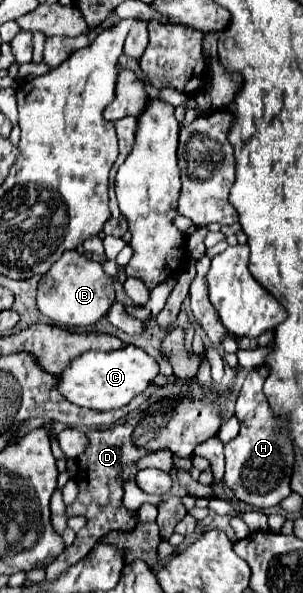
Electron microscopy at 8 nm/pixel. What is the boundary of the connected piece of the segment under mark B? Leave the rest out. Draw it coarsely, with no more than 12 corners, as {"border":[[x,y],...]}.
{"border":[[78,251],[38,283],[56,325],[92,325],[114,301],[114,279]]}

